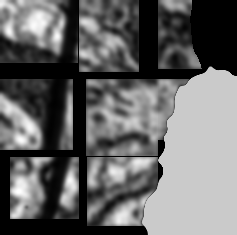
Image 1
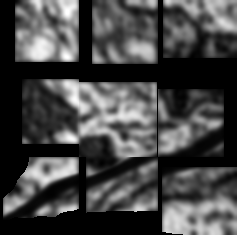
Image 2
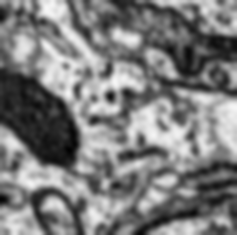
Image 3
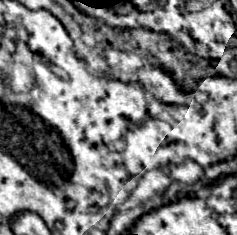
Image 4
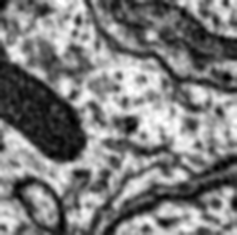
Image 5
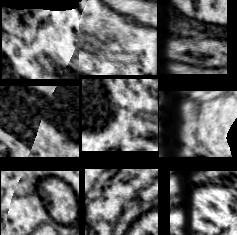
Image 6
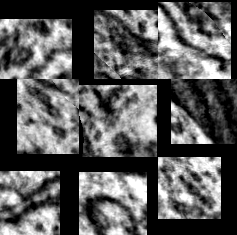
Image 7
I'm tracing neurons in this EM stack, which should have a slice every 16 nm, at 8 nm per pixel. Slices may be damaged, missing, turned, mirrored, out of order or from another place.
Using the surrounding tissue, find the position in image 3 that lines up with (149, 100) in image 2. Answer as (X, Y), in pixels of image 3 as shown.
(143, 67)

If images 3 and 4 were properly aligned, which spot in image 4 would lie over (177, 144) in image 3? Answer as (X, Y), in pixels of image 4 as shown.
(199, 136)

